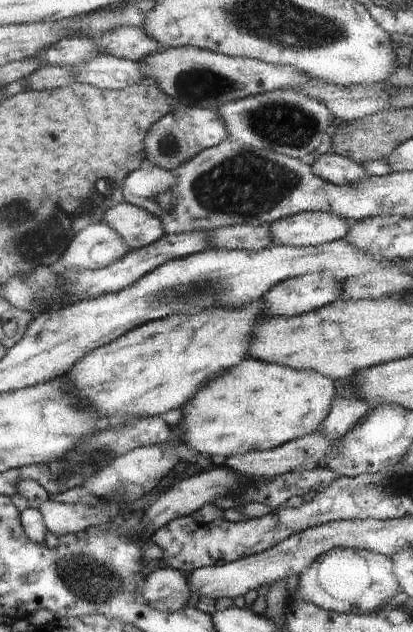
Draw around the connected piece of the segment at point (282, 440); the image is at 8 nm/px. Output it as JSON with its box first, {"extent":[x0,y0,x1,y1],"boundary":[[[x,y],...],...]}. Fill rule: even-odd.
{"extent":[159,357,338,458],"boundary":[[[244,357],[240,364],[214,376],[182,409],[159,416],[172,427],[180,425],[184,450],[229,458],[271,450],[319,431],[332,411],[338,390],[338,383],[325,374]]]}

